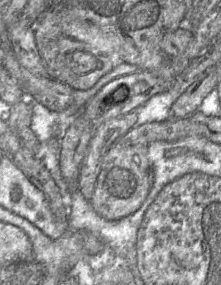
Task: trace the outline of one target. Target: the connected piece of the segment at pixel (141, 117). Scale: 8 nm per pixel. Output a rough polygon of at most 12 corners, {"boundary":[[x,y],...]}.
{"boundary":[[176,80],[139,108],[136,126],[170,119],[190,84]]}

